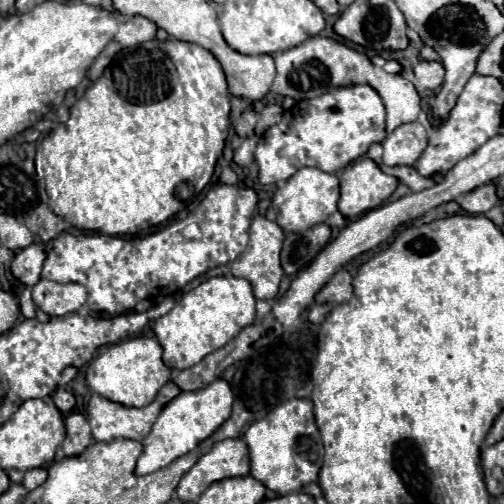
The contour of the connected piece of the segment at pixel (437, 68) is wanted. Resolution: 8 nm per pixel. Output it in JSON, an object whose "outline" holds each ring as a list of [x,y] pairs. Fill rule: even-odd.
{"outline":[[[420,61],[414,67],[414,75],[426,89],[436,89],[444,81],[444,67],[438,61]]]}

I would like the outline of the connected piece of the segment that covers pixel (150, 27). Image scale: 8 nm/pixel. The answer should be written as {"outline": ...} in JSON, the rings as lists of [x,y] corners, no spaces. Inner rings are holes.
{"outline":[[[134,15],[132,19],[120,23],[120,29],[118,29],[118,33],[116,33],[114,39],[122,47],[136,47],[140,43],[152,41],[156,37],[156,31],[158,31],[158,27],[150,19]]]}

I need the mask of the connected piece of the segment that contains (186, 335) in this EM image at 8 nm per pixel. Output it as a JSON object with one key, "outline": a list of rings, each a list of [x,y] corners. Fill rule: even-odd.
{"outline":[[[212,277],[196,289],[184,293],[174,309],[154,321],[154,335],[164,349],[162,361],[170,369],[188,369],[200,363],[212,351],[224,347],[244,327],[254,323],[256,299],[246,279],[238,277]]]}

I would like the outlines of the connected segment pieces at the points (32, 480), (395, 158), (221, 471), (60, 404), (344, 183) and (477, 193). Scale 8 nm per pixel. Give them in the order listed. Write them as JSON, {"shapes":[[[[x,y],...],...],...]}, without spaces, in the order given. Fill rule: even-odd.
{"shapes":[[[[36,467],[36,469],[30,469],[24,473],[24,487],[28,491],[40,487],[44,481],[46,481],[46,469],[44,467]]],[[[404,123],[382,143],[384,165],[414,165],[428,145],[428,131],[420,123]]],[[[224,439],[194,463],[194,467],[180,479],[176,493],[180,501],[198,501],[210,483],[248,473],[250,457],[244,439]]],[[[56,389],[56,393],[54,393],[54,405],[64,413],[64,415],[68,415],[68,413],[72,413],[72,409],[74,409],[74,405],[76,405],[76,399],[74,399],[74,395],[70,393],[70,391],[66,391],[66,389]]],[[[372,159],[350,163],[340,175],[338,211],[346,219],[360,217],[386,201],[398,185],[398,179],[386,175]]],[[[482,185],[466,195],[462,195],[458,199],[460,207],[470,213],[470,215],[482,215],[486,211],[490,211],[496,203],[498,203],[498,195],[496,195],[496,187],[494,185]]]]}

